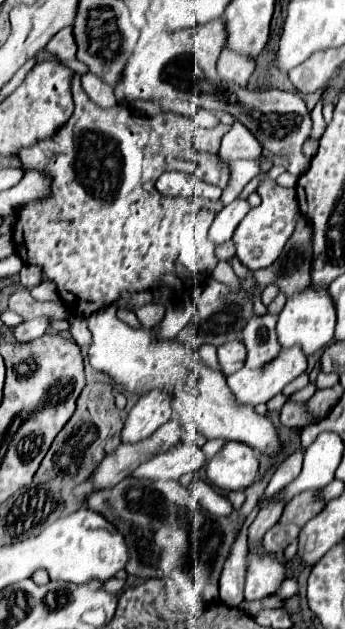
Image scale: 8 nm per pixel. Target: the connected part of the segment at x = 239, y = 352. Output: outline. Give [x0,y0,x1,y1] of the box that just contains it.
[217,340,247,376]

